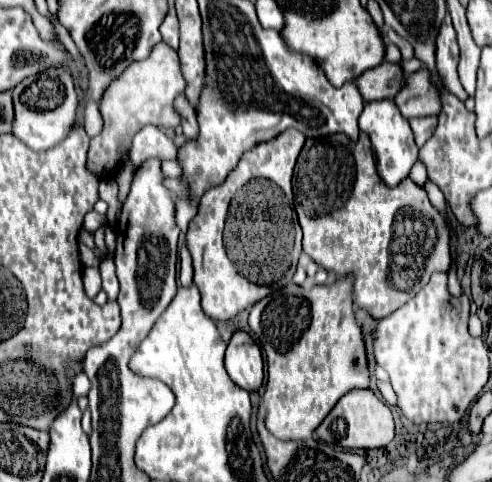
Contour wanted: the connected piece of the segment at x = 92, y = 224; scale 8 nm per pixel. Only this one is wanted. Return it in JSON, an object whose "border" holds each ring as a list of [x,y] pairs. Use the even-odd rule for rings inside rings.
{"border":[[[88,212],[86,214],[86,218],[84,218],[84,230],[88,230],[88,232],[96,232],[102,224],[106,224],[108,222],[108,218],[104,216],[104,214],[98,214],[98,212]]]}

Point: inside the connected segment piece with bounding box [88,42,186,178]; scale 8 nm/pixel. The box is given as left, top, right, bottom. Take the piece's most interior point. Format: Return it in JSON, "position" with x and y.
{"position":[144,94]}

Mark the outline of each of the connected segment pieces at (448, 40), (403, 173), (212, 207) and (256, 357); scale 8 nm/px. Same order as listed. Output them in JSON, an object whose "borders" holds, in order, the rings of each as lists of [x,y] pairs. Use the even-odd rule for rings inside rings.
{"borders":[[[[448,16],[444,18],[444,22],[440,26],[438,40],[436,40],[436,66],[438,66],[438,74],[440,74],[444,88],[450,90],[460,100],[466,100],[468,94],[464,92],[464,88],[458,80],[458,72],[456,72],[456,66],[458,66],[456,32],[454,32],[452,20]]],[[[392,100],[366,102],[360,114],[360,130],[364,130],[372,140],[372,150],[376,156],[376,168],[386,186],[396,186],[404,178],[408,178],[414,162],[418,160],[418,146],[414,144],[414,134],[410,130],[408,120],[396,110]]],[[[286,130],[274,140],[254,146],[242,156],[240,164],[234,172],[228,174],[226,182],[208,190],[200,200],[200,210],[186,232],[186,248],[194,262],[194,284],[202,294],[202,310],[212,320],[232,320],[242,310],[254,306],[254,302],[272,294],[274,284],[282,282],[282,278],[286,276],[284,268],[296,268],[302,252],[302,230],[294,210],[290,208],[294,202],[292,170],[304,146],[304,140],[304,134],[300,134],[298,130]],[[224,234],[232,234],[232,250],[236,252],[236,260],[228,252]]],[[[236,330],[232,334],[226,348],[224,366],[230,378],[244,390],[252,392],[262,386],[264,379],[262,351],[252,340],[252,336],[246,334],[244,330]]]]}

